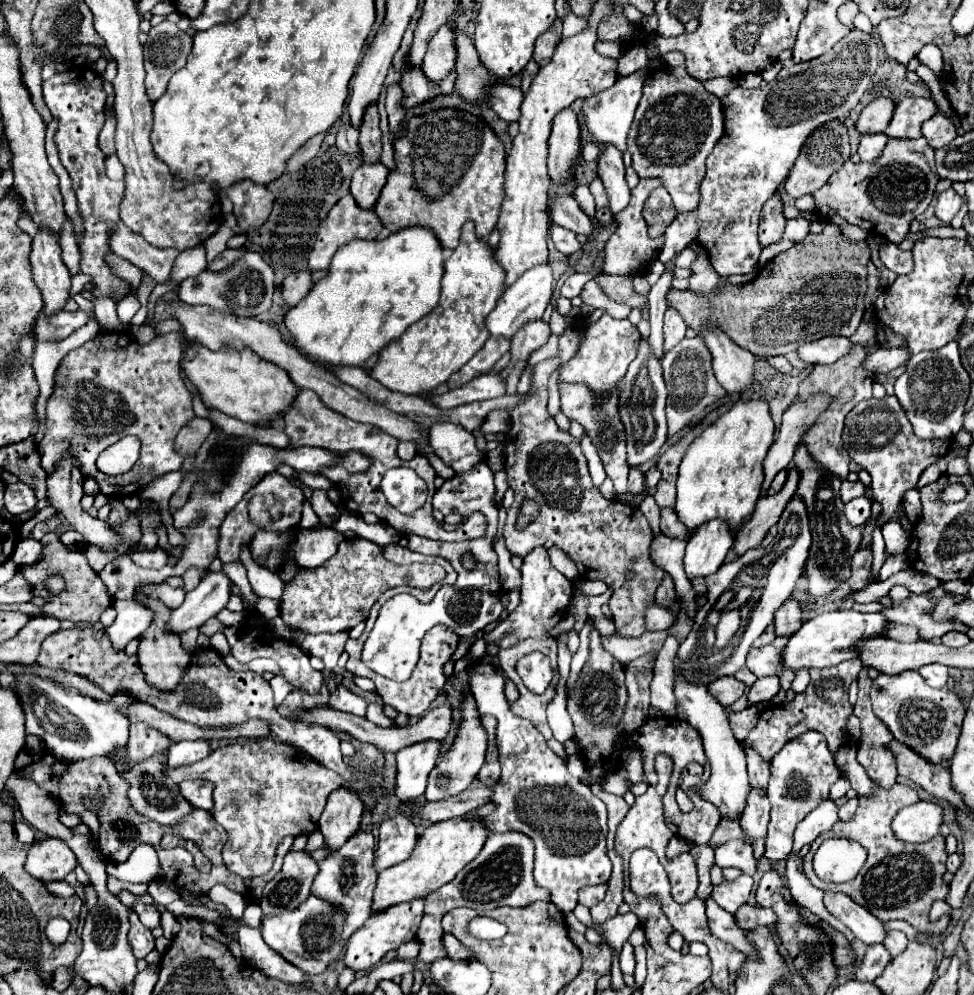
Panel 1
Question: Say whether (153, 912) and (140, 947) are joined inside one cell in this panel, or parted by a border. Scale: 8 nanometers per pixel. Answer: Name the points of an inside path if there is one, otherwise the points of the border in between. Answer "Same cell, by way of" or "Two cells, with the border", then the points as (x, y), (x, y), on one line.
Two cells, with the border (133, 908), (137, 912), (140, 922), (146, 928), (149, 928), (151, 931)

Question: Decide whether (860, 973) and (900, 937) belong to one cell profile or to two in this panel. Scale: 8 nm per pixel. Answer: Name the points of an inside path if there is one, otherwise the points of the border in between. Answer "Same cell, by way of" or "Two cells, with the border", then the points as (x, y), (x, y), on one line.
Two cells, with the border (883, 943), (884, 946), (890, 951), (892, 958)

